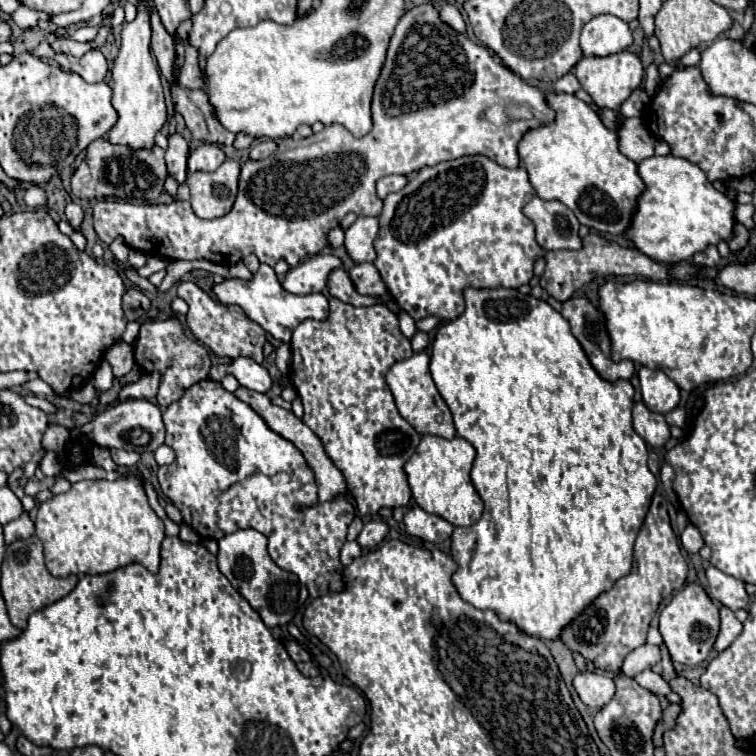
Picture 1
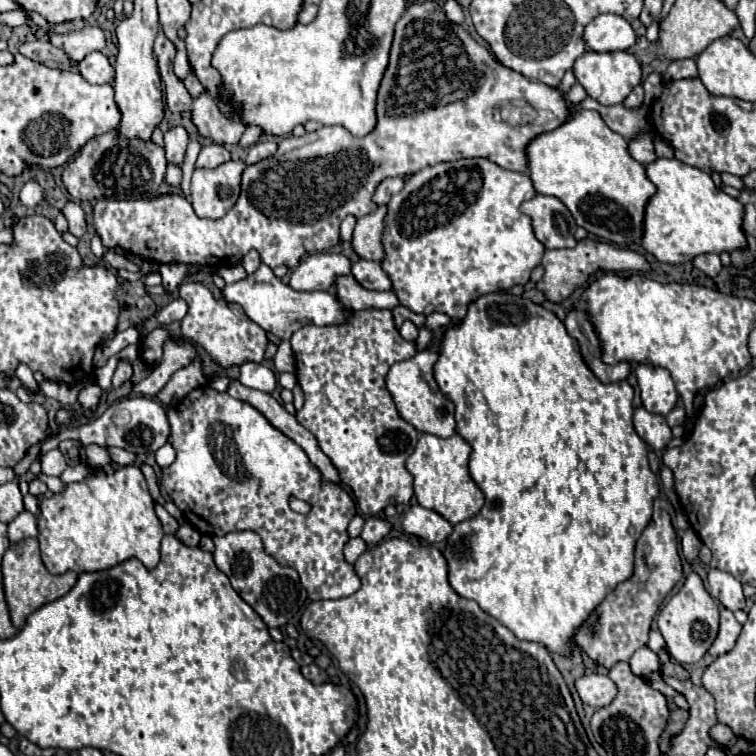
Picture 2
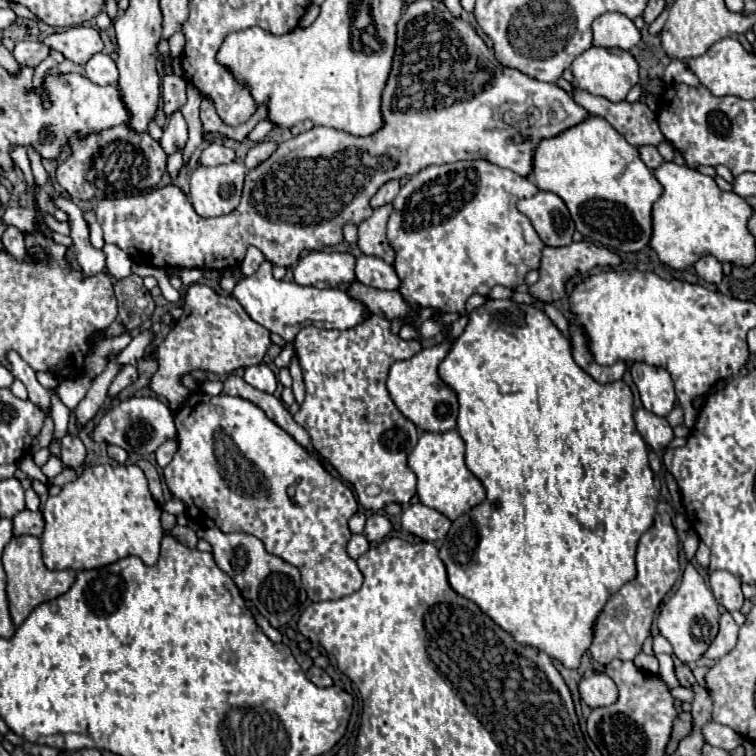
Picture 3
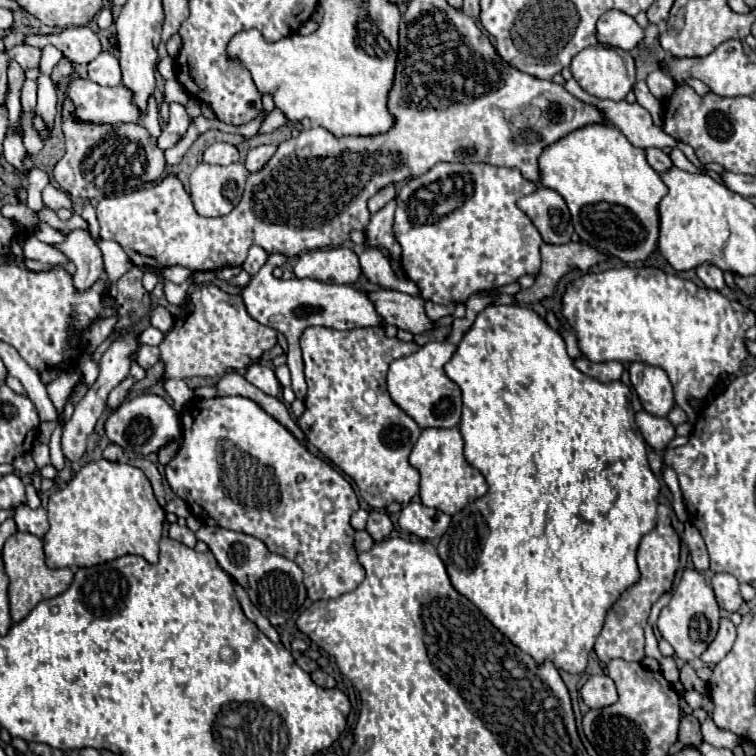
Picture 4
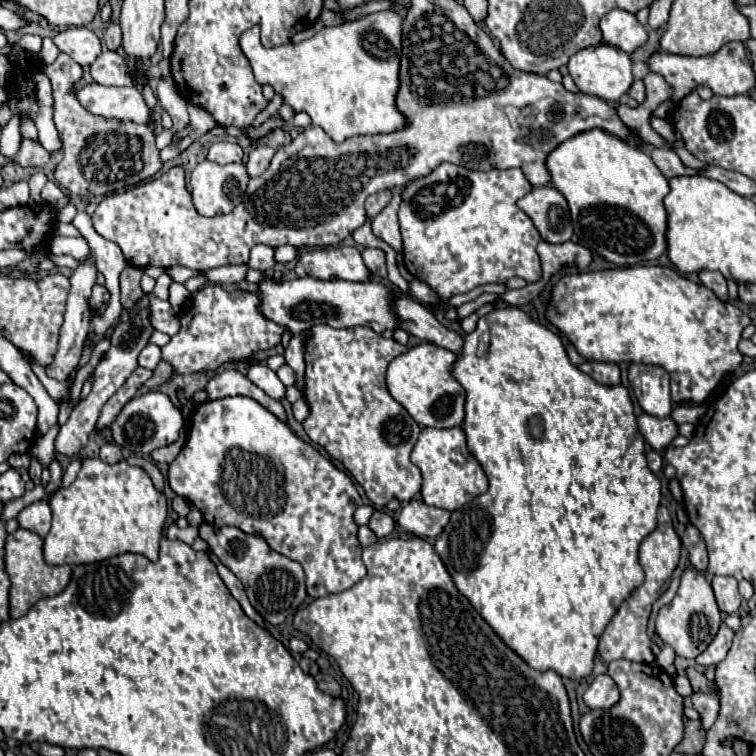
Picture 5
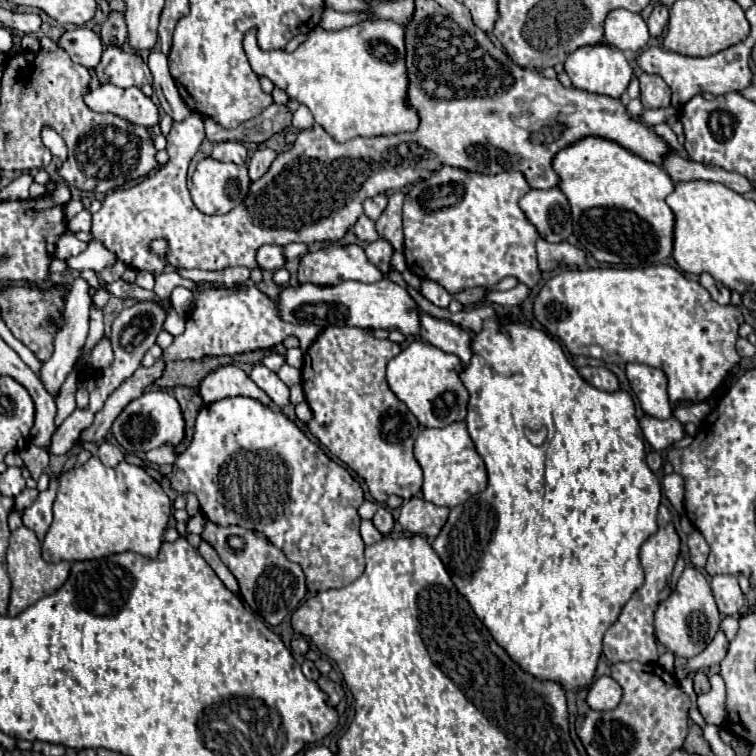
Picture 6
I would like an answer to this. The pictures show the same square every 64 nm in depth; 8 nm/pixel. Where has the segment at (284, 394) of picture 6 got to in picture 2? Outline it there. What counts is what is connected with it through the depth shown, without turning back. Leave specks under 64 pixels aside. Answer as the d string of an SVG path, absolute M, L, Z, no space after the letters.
M244 362L240 364L240 376L238 380L254 390L262 390L262 392L272 392L276 386L276 378L274 372L270 368L266 368L264 364L256 364L256 362Z

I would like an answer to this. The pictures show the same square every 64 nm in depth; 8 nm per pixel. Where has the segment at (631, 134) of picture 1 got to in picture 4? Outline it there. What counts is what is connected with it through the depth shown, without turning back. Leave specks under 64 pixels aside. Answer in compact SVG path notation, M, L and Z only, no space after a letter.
M646 148L646 160L648 160L648 164L650 164L658 174L664 172L664 170L668 170L668 168L672 166L670 156L666 156L660 148Z

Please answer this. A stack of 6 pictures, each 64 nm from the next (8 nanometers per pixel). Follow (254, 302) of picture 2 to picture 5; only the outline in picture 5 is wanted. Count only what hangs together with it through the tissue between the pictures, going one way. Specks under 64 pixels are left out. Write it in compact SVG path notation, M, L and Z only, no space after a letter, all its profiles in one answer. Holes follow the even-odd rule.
M280 246L274 252L276 252L276 262L290 262L298 254L298 250L294 246ZM262 272L258 282L258 312L284 326L292 338L286 348L286 364L296 374L296 388L304 392L304 356L302 356L302 332L316 324L328 324L332 328L368 326L376 332L398 328L398 320L390 312L390 300L394 292L382 282L346 282L346 280L288 280L276 282Z

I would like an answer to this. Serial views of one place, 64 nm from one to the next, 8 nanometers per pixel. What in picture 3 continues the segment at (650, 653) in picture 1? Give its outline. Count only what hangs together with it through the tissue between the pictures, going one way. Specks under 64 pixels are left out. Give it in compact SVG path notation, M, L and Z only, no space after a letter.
M640 652L640 654L636 654L634 664L636 664L636 668L640 668L642 672L648 672L648 674L656 674L656 672L658 672L658 660L656 660L654 654L644 654L644 652Z

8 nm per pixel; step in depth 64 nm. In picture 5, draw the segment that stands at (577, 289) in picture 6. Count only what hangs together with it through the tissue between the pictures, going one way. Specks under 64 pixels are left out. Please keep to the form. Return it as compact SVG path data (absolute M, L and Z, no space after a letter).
M628 266L628 268L614 268L614 270L598 270L598 272L586 272L586 274L576 274L576 276L564 276L552 290L552 298L548 302L548 320L568 336L568 340L576 346L578 354L582 354L588 360L600 360L600 362L642 362L642 364L654 364L662 366L670 374L670 384L672 384L672 400L674 404L684 404L684 402L696 402L702 404L706 396L716 388L716 384L722 380L724 374L734 372L738 364L742 362L742 352L738 350L738 342L742 338L742 330L752 322L748 314L744 314L738 306L730 302L722 302L712 290L694 284L678 274L664 272L670 268L662 266Z

